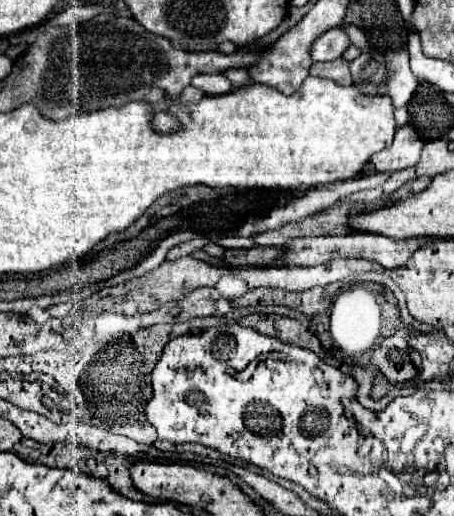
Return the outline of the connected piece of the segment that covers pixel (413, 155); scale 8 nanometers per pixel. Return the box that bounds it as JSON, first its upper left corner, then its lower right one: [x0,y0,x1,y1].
[370,124,424,172]

